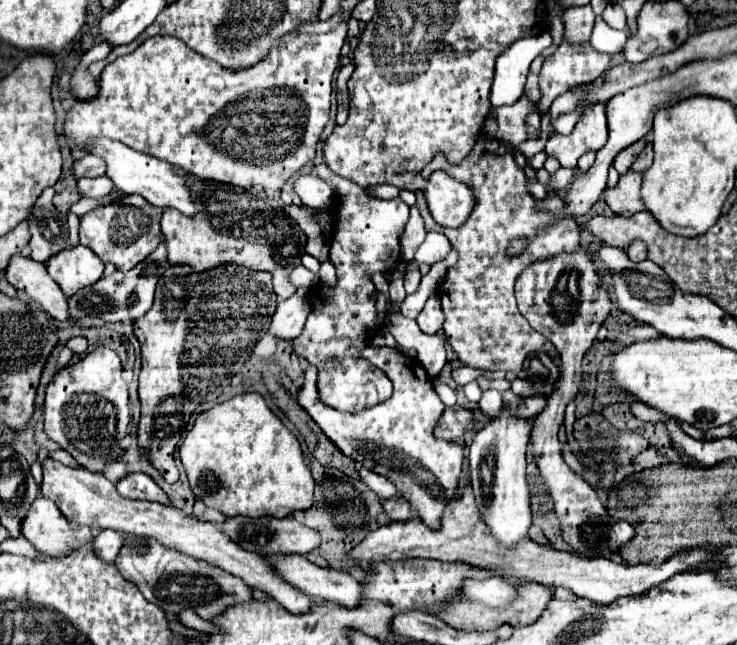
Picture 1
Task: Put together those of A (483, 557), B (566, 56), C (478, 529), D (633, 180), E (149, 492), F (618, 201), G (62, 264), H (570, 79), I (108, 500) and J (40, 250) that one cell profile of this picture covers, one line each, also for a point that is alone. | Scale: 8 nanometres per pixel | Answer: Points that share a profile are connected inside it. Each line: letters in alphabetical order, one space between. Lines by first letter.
A C
B H
D F
E
G
I
J

